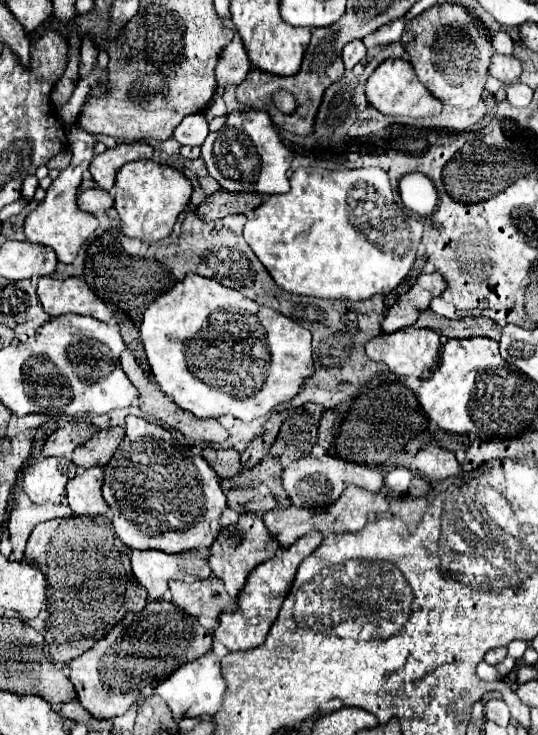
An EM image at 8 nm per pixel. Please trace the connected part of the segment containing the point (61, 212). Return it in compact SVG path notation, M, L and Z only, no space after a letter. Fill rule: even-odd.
M72 126L70 132L68 132L68 144L74 152L72 156L72 162L68 168L64 168L60 172L60 176L52 182L52 186L46 190L46 198L42 204L38 204L24 220L24 234L26 234L26 240L30 242L36 242L36 244L44 244L44 246L50 246L58 260L64 262L64 264L72 264L74 258L78 256L78 250L82 248L82 244L88 240L88 236L98 228L98 220L96 216L88 214L88 212L82 212L76 204L76 194L78 194L78 186L82 182L82 174L84 170L88 168L90 160L94 158L94 144L96 144L96 138L78 128L78 126Z

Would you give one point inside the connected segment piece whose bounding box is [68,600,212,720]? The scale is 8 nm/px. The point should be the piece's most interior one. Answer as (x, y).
(125, 666)

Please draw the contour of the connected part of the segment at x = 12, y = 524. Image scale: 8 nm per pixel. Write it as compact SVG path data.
M20 494L18 498L14 498L10 508L8 530L10 530L10 542L14 548L16 560L22 560L26 540L36 524L54 520L54 518L68 518L68 516L72 516L72 510L68 504L52 504L52 502L34 504L26 494Z

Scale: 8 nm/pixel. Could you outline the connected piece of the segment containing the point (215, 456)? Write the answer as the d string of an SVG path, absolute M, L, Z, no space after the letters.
M204 448L202 456L206 462L214 468L214 472L220 478L232 478L242 470L240 464L240 452L228 448L228 450L216 450L216 448Z

